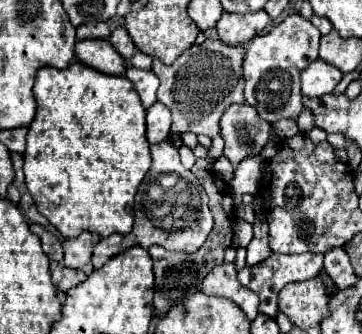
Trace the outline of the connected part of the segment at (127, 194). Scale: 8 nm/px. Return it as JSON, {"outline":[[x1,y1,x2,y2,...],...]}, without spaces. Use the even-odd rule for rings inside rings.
{"outline":[[80,61,66,69,40,67,36,71,36,117,28,127,24,151,26,187,38,211,64,235,78,237,82,231,108,237,132,229,132,203,140,181,150,169,150,145,146,141,146,109,134,85,126,77,104,75]]}

